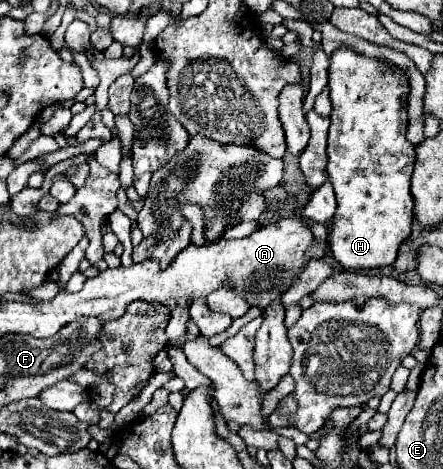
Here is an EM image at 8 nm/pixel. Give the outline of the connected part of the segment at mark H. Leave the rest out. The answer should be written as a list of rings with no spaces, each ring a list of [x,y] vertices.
[[[337,48],[329,58],[329,90],[333,112],[327,146],[327,172],[337,196],[337,210],[329,232],[329,248],[333,258],[345,270],[373,270],[391,266],[397,258],[399,246],[411,234],[413,220],[409,182],[415,164],[415,146],[407,140],[407,98],[411,94],[409,76],[391,62],[387,62],[387,70],[383,70],[385,60],[357,54],[353,48]]]

